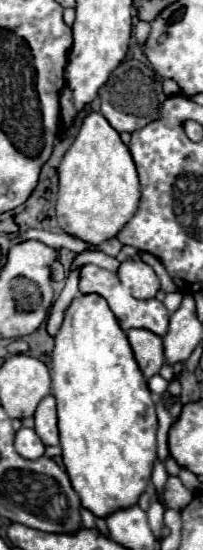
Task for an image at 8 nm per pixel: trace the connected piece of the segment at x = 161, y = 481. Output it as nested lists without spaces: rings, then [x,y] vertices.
[[[157,461],[157,463],[155,463],[153,477],[151,477],[153,487],[157,487],[157,491],[161,491],[161,487],[165,487],[165,479],[167,479],[167,471],[165,471],[163,463],[161,463],[161,461]]]

